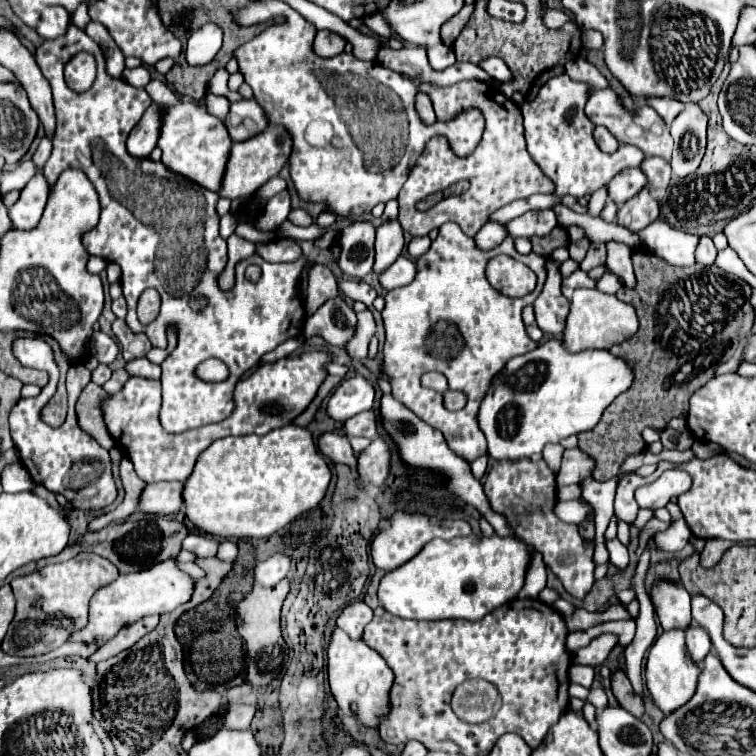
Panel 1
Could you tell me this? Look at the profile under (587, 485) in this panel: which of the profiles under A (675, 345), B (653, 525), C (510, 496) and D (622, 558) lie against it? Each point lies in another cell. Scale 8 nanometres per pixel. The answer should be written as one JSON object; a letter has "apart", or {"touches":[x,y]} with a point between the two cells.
{"A":{"touches":[602,481]},"B":"apart","C":{"touches":[592,554]},"D":{"touches":[607,551]}}

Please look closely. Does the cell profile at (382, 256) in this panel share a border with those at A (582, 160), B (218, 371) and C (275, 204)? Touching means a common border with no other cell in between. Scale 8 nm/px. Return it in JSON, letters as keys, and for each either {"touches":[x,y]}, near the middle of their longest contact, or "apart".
{"A":"apart","B":"apart","C":"apart"}

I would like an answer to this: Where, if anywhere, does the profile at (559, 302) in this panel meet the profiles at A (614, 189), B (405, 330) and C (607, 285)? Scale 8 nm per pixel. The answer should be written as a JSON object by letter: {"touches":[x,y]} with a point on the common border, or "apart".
{"A":"apart","B":{"touches":[544,282]},"C":"apart"}

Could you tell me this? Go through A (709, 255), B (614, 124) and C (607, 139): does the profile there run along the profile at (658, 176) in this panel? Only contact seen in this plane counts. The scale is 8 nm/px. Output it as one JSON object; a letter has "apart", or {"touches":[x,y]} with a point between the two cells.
{"A":"apart","B":{"touches":[657,156]},"C":"apart"}

